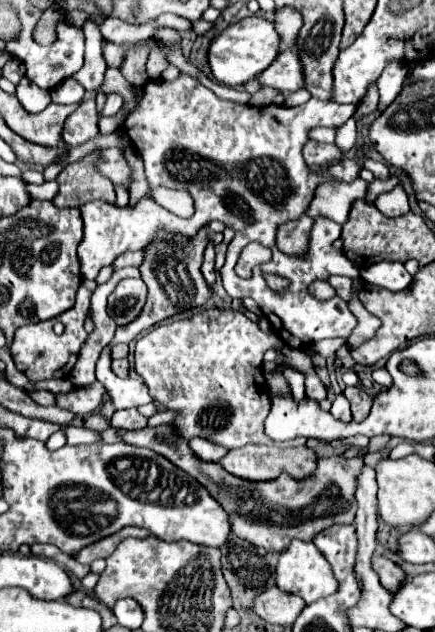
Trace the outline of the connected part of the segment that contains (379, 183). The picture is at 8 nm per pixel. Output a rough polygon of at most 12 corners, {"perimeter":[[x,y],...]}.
{"perimeter":[[397,176],[373,180],[369,184],[367,202],[373,202],[381,192],[399,184]]}

